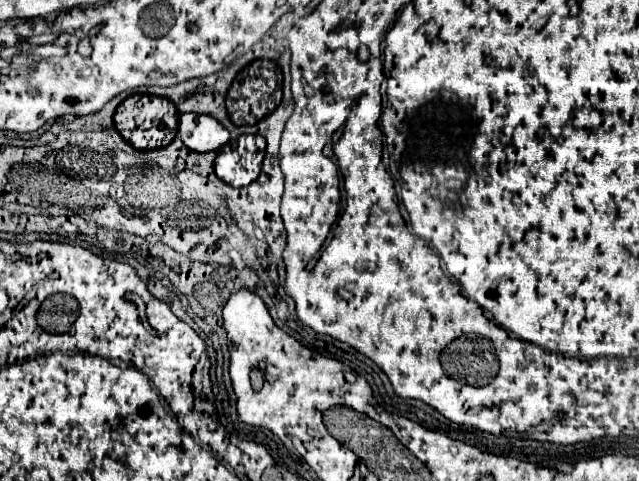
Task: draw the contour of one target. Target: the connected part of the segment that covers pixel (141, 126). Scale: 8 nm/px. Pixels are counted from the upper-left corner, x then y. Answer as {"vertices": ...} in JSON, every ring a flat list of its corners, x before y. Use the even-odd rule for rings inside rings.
{"vertices":[[149,94,129,96,119,104,115,112,115,128,137,150,155,150,171,144,173,138,177,136,177,124,179,124,179,112,173,106,173,102]]}

